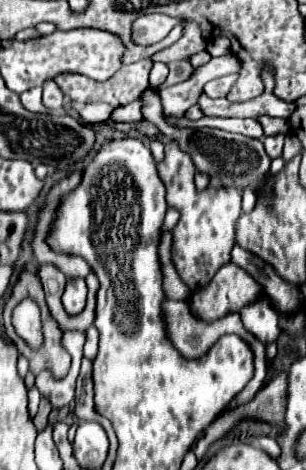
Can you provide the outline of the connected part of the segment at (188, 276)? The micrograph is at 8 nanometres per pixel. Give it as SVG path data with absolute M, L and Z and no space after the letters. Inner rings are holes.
M170 139L164 147L164 159L156 163L158 175L166 187L166 203L168 207L174 207L180 211L180 221L176 223L172 235L172 263L180 275L180 279L186 283L190 293L198 293L208 287L212 277L216 275L216 269L226 265L230 261L230 251L234 247L234 223L240 215L240 189L234 187L206 187L204 191L198 191L194 185L194 173L196 167L188 153L180 149L180 145Z

